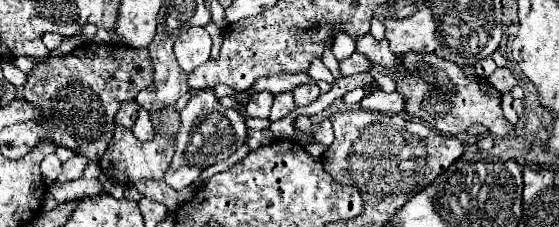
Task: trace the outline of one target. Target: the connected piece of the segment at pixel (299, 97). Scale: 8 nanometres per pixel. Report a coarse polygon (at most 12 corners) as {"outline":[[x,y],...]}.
{"outline":[[314,83],[292,91],[300,107],[318,99],[320,89]]}

